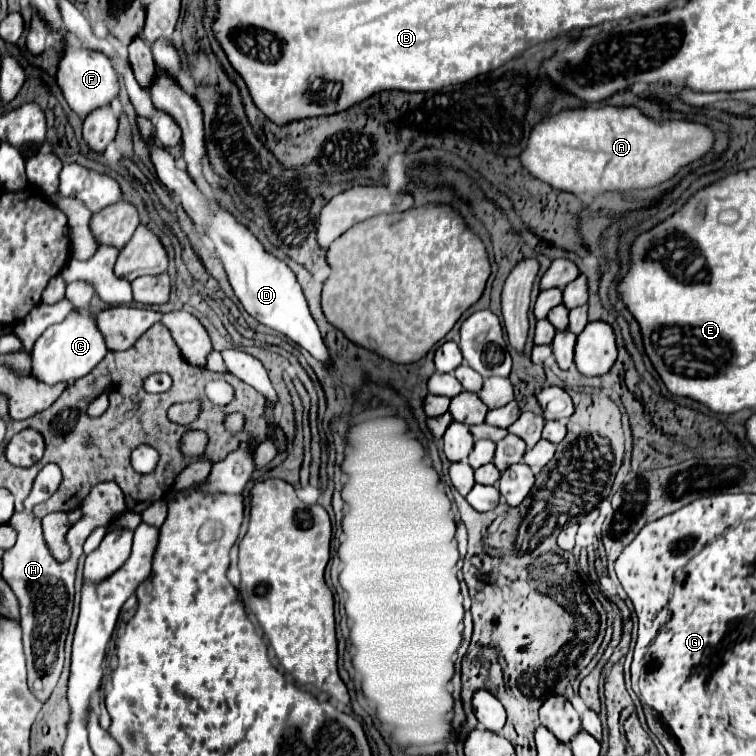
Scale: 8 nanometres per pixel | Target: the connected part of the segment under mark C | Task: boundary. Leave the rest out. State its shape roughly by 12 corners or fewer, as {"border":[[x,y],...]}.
{"border":[[71,312],[31,352],[31,376],[75,382],[107,354],[87,312]]}

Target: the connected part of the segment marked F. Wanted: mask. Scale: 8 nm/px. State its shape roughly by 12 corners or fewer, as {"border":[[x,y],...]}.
{"border":[[67,40],[63,98],[85,118],[119,96],[107,56]]}

